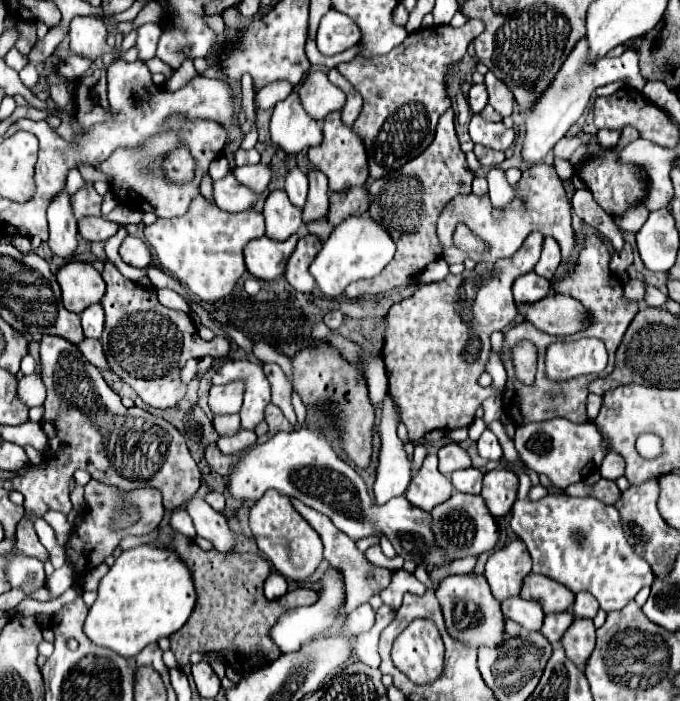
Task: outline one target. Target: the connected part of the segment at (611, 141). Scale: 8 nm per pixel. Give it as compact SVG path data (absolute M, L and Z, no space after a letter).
M600 129L600 131L598 131L598 141L600 141L600 145L602 145L604 149L614 147L616 141L618 141L618 137L620 137L620 133L618 133L616 129Z

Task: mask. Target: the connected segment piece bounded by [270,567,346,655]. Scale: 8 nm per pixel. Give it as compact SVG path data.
M326 567L324 575L322 575L322 587L320 587L320 597L318 603L308 605L308 607L298 607L298 609L288 609L278 623L270 629L270 637L274 639L274 643L278 645L280 653L294 653L298 651L302 645L310 643L312 639L324 635L330 631L330 627L336 623L338 619L338 611L346 599L346 587L344 587L344 575L332 567Z

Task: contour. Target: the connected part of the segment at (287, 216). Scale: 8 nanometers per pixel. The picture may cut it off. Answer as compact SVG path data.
M272 191L264 203L266 237L274 241L284 241L298 233L302 225L302 211L298 211L284 191Z

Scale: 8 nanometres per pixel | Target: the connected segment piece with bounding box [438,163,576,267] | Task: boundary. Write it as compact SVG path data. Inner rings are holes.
M538 163L538 165L532 165L530 169L526 169L522 173L520 183L518 183L516 199L508 207L504 207L504 217L500 221L494 221L490 213L492 213L492 207L490 207L488 195L476 197L472 193L454 199L454 203L450 203L450 207L446 207L446 211L442 211L442 215L438 219L438 237L442 239L442 245L444 245L442 257L446 259L448 265L464 261L464 259L460 259L460 251L452 241L454 227L456 227L458 221L462 221L470 229L474 229L474 233L488 245L488 249L482 251L478 259L474 259L476 263L478 261L496 261L500 257L514 255L516 249L520 249L520 245L524 243L524 239L532 231L538 231L544 237L554 237L556 239L556 243L562 249L562 263L564 263L564 267L568 267L568 263L572 259L574 245L576 245L574 229L572 229L572 207L570 207L570 201L566 199L562 181L560 181L554 165Z

